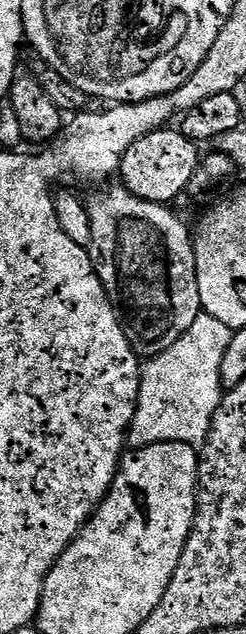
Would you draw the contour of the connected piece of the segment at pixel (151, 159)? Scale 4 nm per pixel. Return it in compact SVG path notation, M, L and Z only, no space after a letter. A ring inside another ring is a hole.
M163 127L155 133L144 135L128 147L122 160L120 170L121 184L125 185L132 195L145 201L155 201L161 205L174 203L183 192L189 190L192 175L198 169L200 160L199 146L188 140L177 128Z

